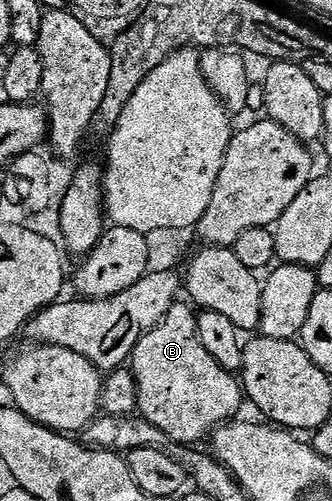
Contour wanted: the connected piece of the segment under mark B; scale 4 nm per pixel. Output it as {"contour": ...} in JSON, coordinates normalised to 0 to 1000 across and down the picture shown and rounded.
{"contour":[[[551,603],[521,605],[500,633],[488,633],[488,641],[464,657],[422,675],[416,689],[398,699],[392,739],[416,760],[419,826],[488,856],[488,864],[500,864],[500,872],[512,872],[527,884],[590,888],[611,868],[636,870],[654,852],[690,842],[708,830],[699,826],[720,816],[723,802],[738,802],[741,790],[726,758],[702,743],[669,737],[669,729],[657,729],[657,721],[645,721],[645,713],[620,705],[620,689],[608,689],[596,673],[593,623],[563,603]]]}

